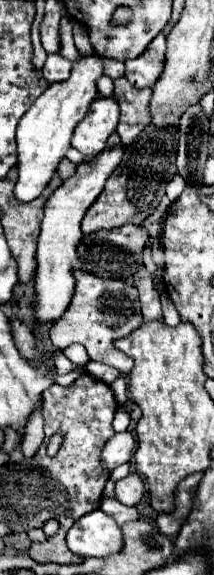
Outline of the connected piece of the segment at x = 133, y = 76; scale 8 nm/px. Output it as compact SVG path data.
M159 34L157 38L153 38L141 56L125 62L125 68L125 78L135 88L155 86L165 68L165 36Z

